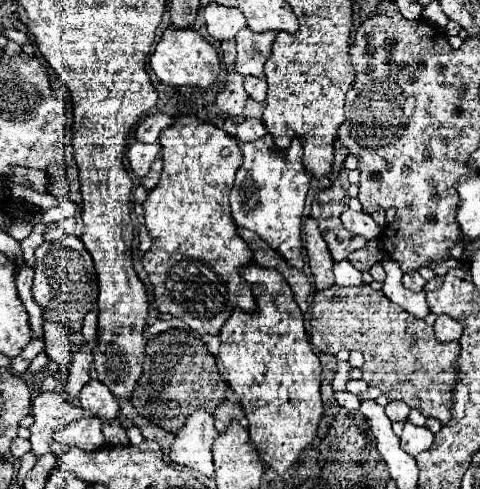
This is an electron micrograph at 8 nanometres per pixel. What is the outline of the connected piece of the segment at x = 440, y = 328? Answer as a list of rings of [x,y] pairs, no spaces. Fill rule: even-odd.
[[[438,316],[436,324],[434,324],[434,334],[438,342],[456,342],[462,336],[462,324],[450,316]]]

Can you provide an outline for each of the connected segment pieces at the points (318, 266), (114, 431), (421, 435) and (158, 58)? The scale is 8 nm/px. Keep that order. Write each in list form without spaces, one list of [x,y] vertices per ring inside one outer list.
[[[308,218],[304,224],[304,240],[306,240],[308,264],[314,274],[316,290],[326,290],[326,288],[334,286],[334,274],[332,274],[334,260],[330,258],[328,246],[326,246],[314,218]]]
[[[106,422],[102,426],[102,432],[106,436],[106,444],[128,444],[128,436],[126,436],[124,426],[118,426],[114,422]]]
[[[406,422],[400,442],[404,452],[408,452],[410,456],[418,456],[420,452],[428,450],[434,444],[434,434],[426,426],[420,428],[420,426],[414,426],[412,422]]]
[[[166,28],[162,40],[156,46],[156,52],[150,58],[152,72],[160,78],[162,84],[170,86],[200,86],[208,88],[220,74],[220,60],[210,42],[206,42],[192,28]]]

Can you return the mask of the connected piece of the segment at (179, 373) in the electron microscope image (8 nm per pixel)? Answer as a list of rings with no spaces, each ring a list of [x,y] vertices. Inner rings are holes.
[[[172,328],[148,340],[144,352],[146,360],[142,362],[142,376],[130,394],[130,402],[144,418],[164,430],[178,432],[194,410],[202,408],[212,414],[216,406],[228,398],[228,386],[220,380],[216,358],[206,350],[200,338]]]

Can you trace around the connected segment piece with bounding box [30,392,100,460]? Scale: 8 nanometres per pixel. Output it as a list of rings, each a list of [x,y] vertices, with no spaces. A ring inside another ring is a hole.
[[[42,392],[32,400],[32,416],[34,424],[30,426],[30,442],[32,442],[32,454],[40,458],[42,454],[52,452],[58,460],[58,456],[64,456],[68,452],[68,446],[54,440],[54,432],[62,426],[76,422],[80,418],[100,418],[96,412],[84,410],[80,406],[74,406],[66,400],[60,392]]]

